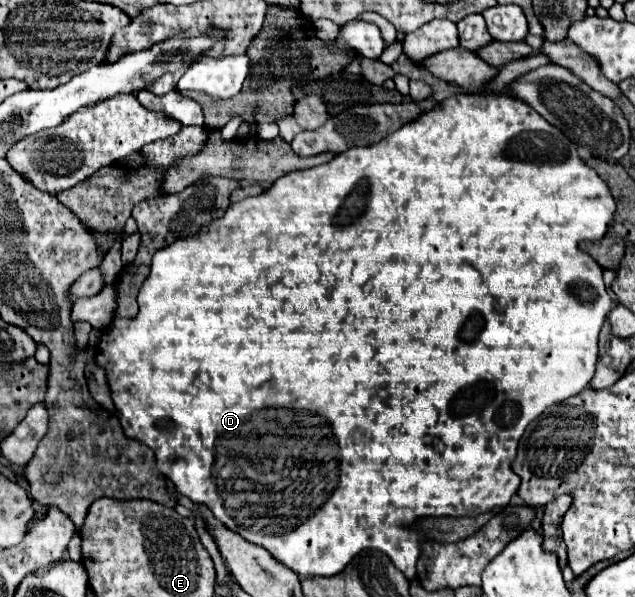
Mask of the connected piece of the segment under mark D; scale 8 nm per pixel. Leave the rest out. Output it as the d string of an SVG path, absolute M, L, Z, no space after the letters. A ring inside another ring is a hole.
M453 94L453 96L445 98L443 102L439 102L435 108L419 114L415 120L405 122L397 132L391 132L389 136L385 136L385 140L381 140L377 144L371 144L371 146L349 148L349 150L337 154L327 164L321 164L321 166L315 166L315 168L307 168L307 170L289 172L289 174L281 176L279 180L275 180L275 184L269 190L265 190L263 194L253 196L253 198L245 198L245 200L229 206L229 196L231 196L231 192L235 188L237 188L235 180L203 178L203 180L195 182L193 186L185 188L183 192L163 194L159 198L143 200L143 202L137 202L135 208L133 208L133 218L137 220L137 226L139 226L139 232L141 232L141 248L139 248L139 254L137 254L135 262L119 272L119 278L117 278L117 284L115 284L115 290L117 290L115 316L117 318L111 322L109 328L105 328L105 332L101 336L101 354L105 358L107 376L111 376L111 398L115 402L115 408L119 410L123 432L125 432L127 438L137 438L139 442L147 444L155 452L157 470L163 472L177 486L177 492L185 494L193 502L209 506L211 512L215 514L215 518L221 520L229 530L241 534L243 538L247 538L249 542L253 542L257 546L263 546L273 556L277 554L279 562L285 564L287 568L291 568L293 572L297 572L301 576L335 576L337 572L341 572L349 564L349 560L357 552L361 552L365 548L375 548L375 550L385 552L408 580L414 580L417 577L416 563L417 558L419 558L419 540L411 532L401 528L401 526L407 526L413 520L419 520L423 516L479 516L483 512L489 512L495 506L509 504L511 496L517 492L519 482L521 482L519 476L511 470L511 462L517 456L517 444L519 444L519 438L521 438L523 430L545 408L549 408L551 404L557 404L561 400L567 400L569 396L579 394L591 382L591 378L595 374L595 364L597 364L597 358L599 358L599 354L597 354L599 330L601 330L609 310L613 308L613 300L609 298L609 294L605 290L605 284L603 284L603 268L587 252L579 250L579 242L583 242L583 240L601 240L609 232L609 228L613 224L615 208L617 208L615 206L615 198L611 194L611 188L609 188L609 184L605 184L605 180L601 180L601 176L593 168L589 168L579 158L577 146L563 132L559 132L559 128L549 124L541 114L533 112L533 108L529 108L523 100L517 100L517 98L511 98L511 96L501 96L501 94ZM193 218L207 218L207 224L209 222L211 224L207 228L203 228L199 234L193 236ZM177 228L185 228L185 234L179 234ZM265 408L305 410L305 412L309 412L309 416L311 416L311 412L315 412L315 416L313 416L315 424L313 426L287 426L287 422L285 422L285 426L283 426L283 422L277 422L277 426L275 424L273 426L269 426L269 424L261 426L259 422L255 424L251 414L255 414L255 410L265 410ZM279 446L285 446L287 458L295 458L295 464L261 464L263 458L277 456L275 450L279 450ZM233 456L241 456L251 466L229 464L229 458L233 458ZM247 520L301 520L301 524L293 524L293 528L281 528L281 532L249 532Z

